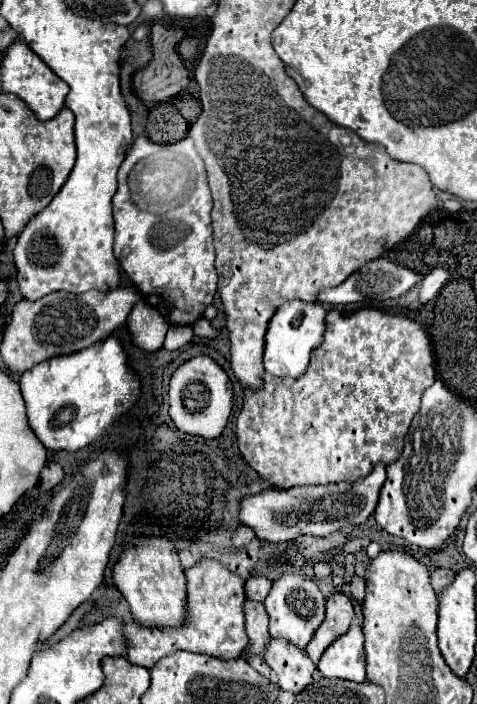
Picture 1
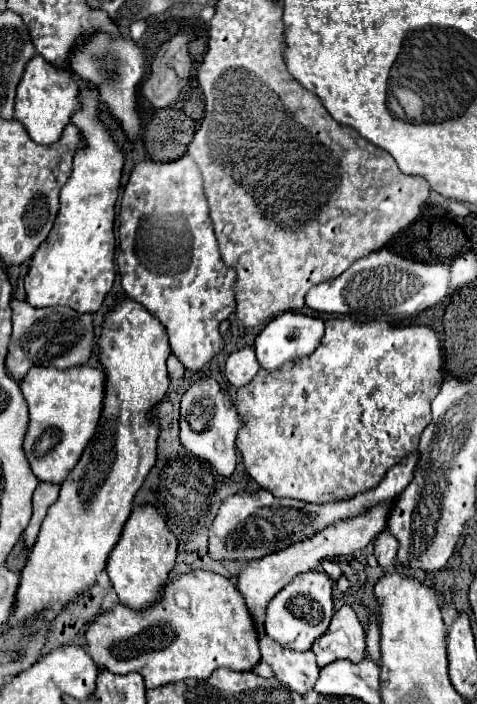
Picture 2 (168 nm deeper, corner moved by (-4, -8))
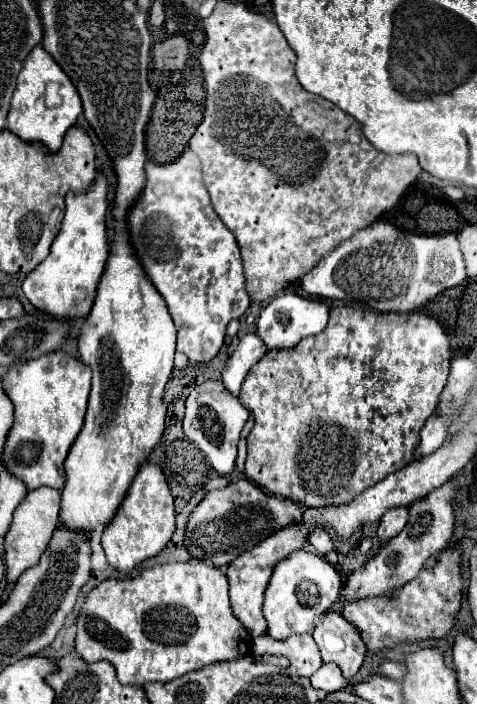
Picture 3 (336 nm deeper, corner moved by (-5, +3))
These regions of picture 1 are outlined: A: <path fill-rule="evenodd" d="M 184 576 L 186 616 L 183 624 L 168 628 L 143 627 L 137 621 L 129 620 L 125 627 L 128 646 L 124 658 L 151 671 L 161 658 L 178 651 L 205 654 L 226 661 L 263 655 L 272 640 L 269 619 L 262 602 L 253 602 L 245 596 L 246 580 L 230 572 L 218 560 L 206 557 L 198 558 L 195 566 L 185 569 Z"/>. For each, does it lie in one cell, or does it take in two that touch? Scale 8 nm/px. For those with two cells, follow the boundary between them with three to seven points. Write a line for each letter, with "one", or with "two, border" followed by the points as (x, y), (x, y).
A: two, border (247, 599), (243, 605), (245, 633), (248, 638), (243, 653), (244, 656)

